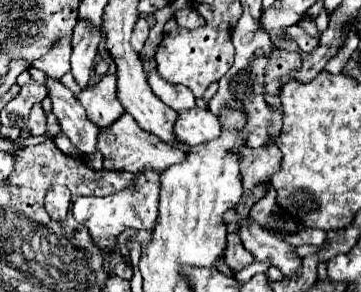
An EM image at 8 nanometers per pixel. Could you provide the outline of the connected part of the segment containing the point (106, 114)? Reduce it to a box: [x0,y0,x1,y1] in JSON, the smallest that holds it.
[78,74,124,128]

